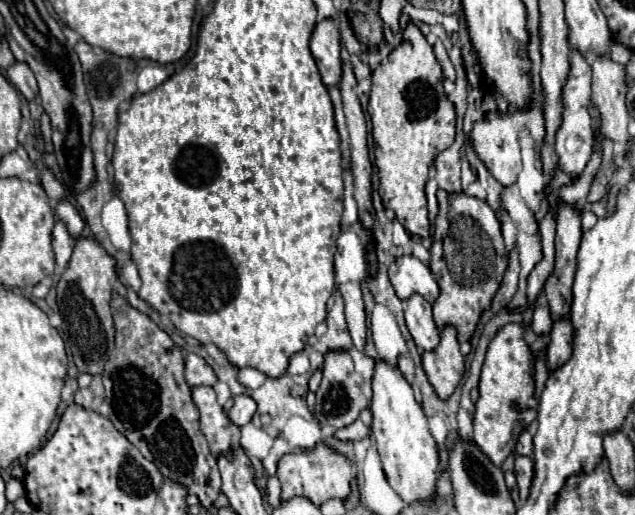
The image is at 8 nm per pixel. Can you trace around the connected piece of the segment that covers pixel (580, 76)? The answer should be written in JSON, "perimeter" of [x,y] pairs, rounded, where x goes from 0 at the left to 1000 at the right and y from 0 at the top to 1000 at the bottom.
{"perimeter":[[[901,97],[898,105],[898,144],[894,144],[894,163],[888,167],[888,241],[882,245],[882,256],[876,260],[876,299],[882,303],[882,330],[894,334],[898,342],[910,342],[935,287],[935,256],[932,256],[932,229],[926,225],[926,202],[929,202],[929,124],[907,101]]]}

